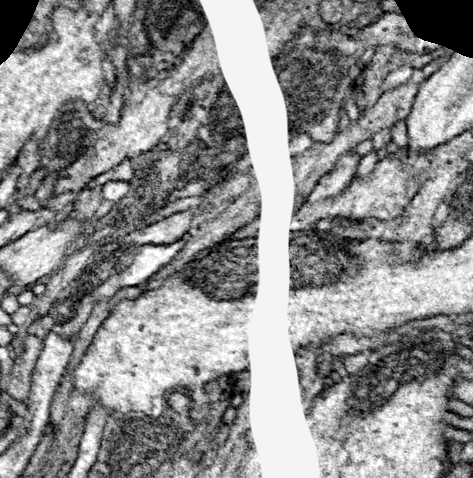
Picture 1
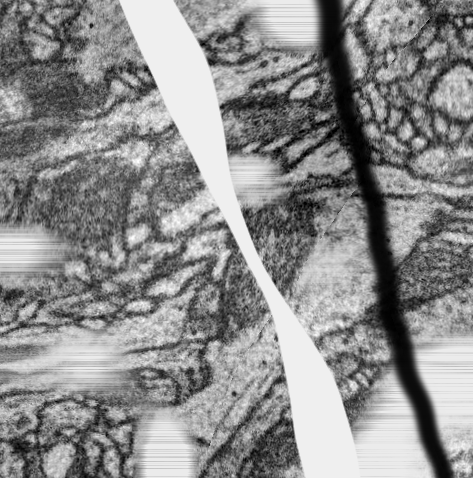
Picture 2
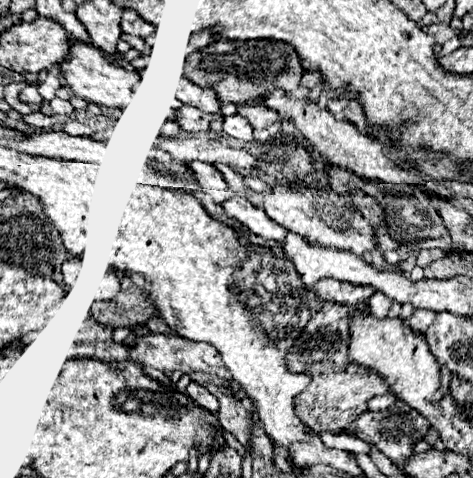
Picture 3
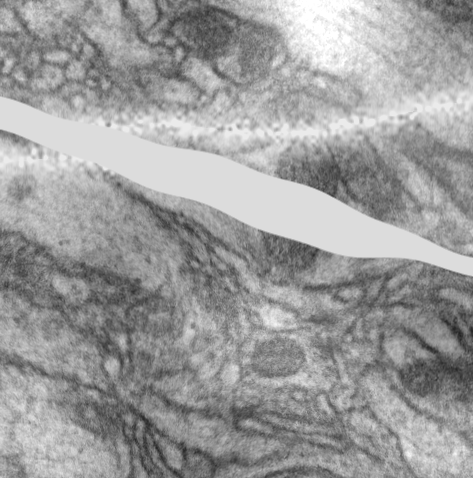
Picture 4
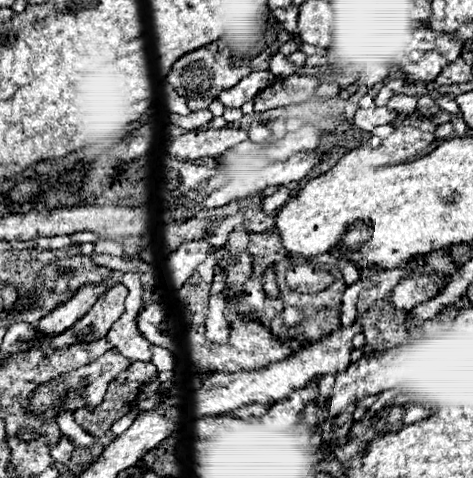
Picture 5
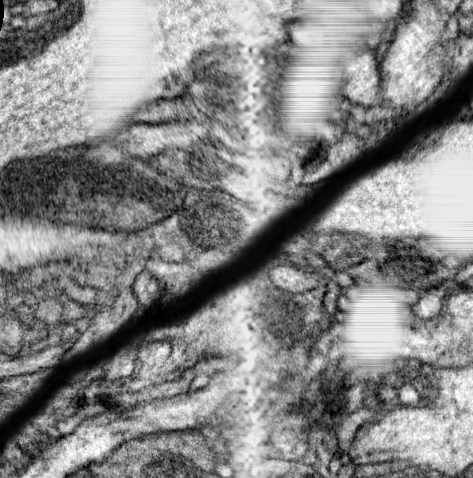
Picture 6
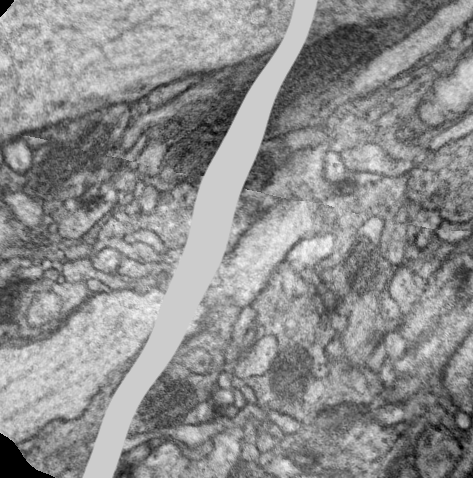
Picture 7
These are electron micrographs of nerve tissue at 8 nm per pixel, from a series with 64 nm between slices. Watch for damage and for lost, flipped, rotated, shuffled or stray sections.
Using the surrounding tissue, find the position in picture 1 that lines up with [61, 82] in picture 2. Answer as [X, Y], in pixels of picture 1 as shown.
[157, 13]

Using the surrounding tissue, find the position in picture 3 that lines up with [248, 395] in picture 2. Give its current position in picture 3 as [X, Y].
[250, 387]

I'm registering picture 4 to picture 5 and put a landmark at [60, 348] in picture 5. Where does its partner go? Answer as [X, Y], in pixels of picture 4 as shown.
[447, 390]

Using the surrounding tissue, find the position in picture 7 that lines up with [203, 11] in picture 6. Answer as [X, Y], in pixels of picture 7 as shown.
[55, 75]

